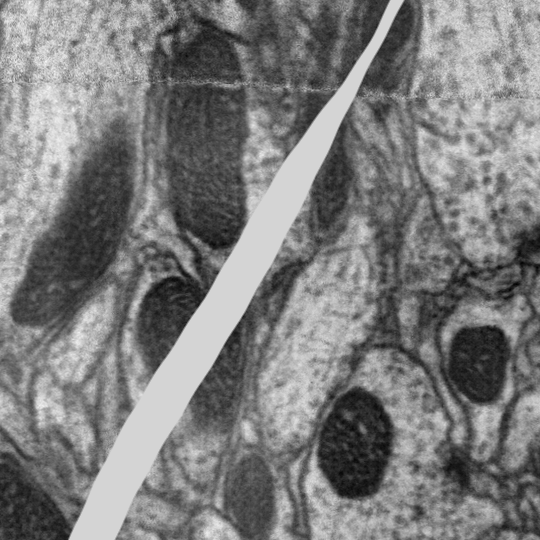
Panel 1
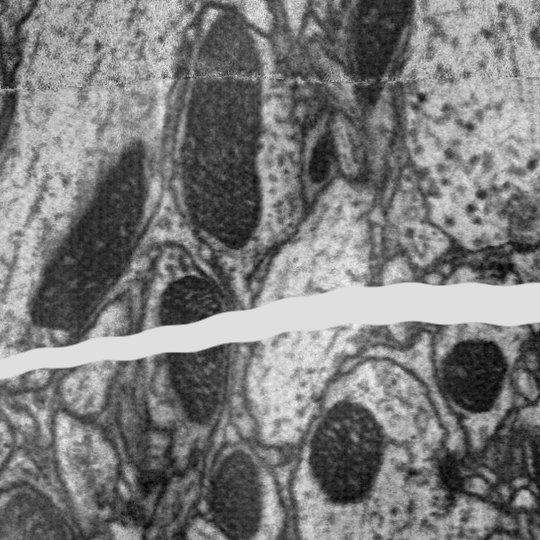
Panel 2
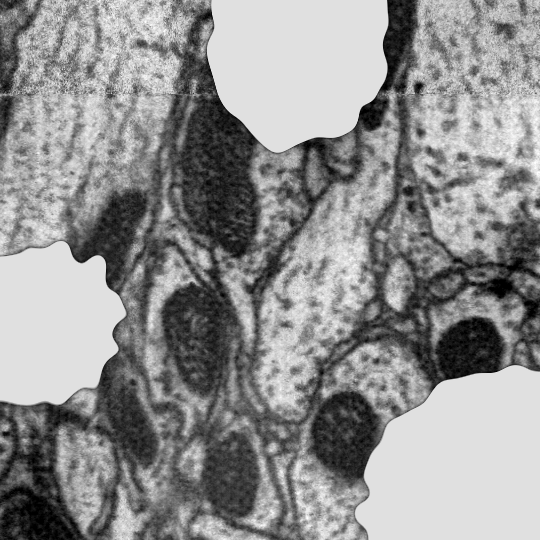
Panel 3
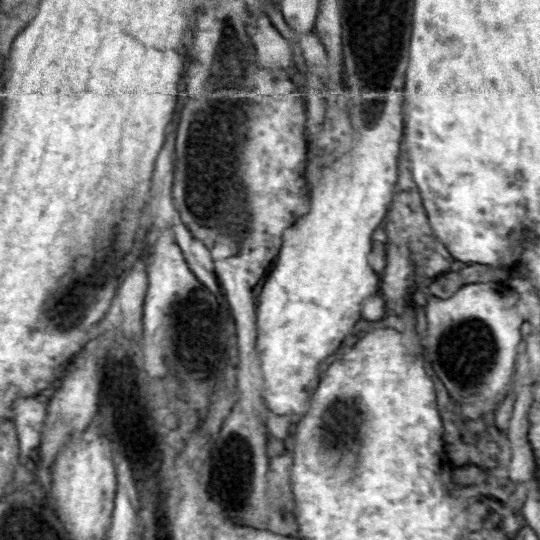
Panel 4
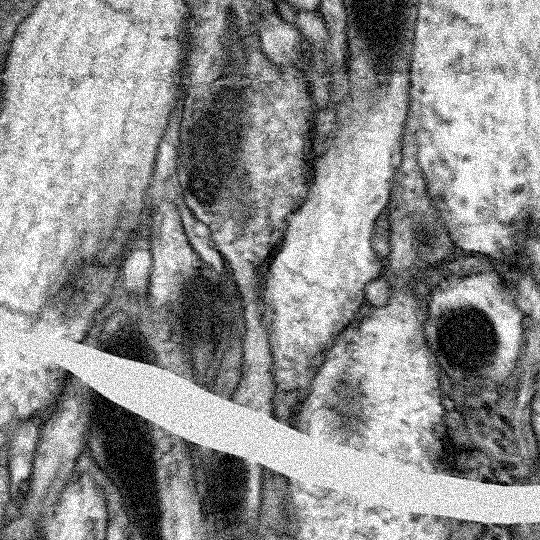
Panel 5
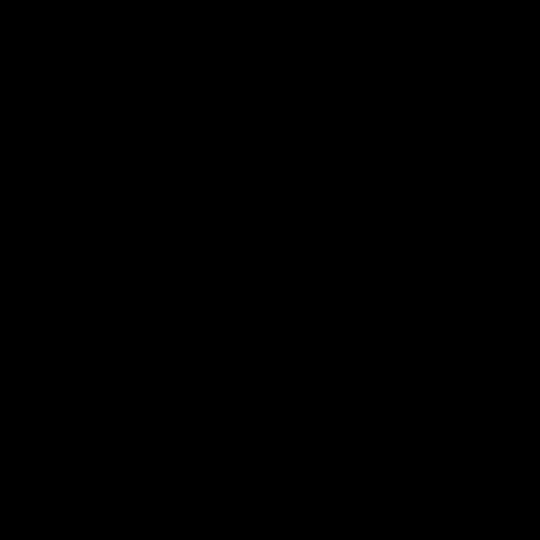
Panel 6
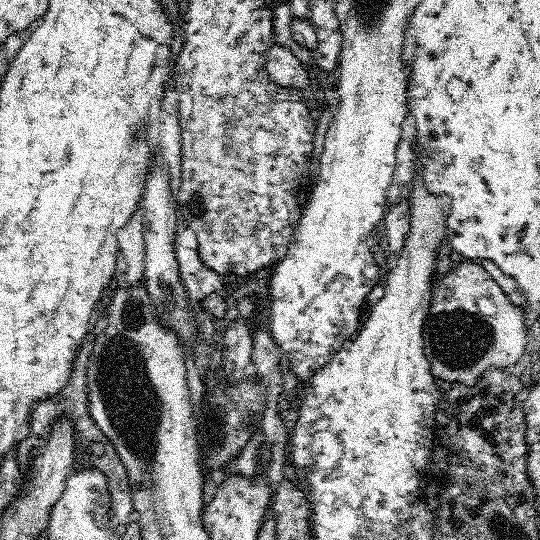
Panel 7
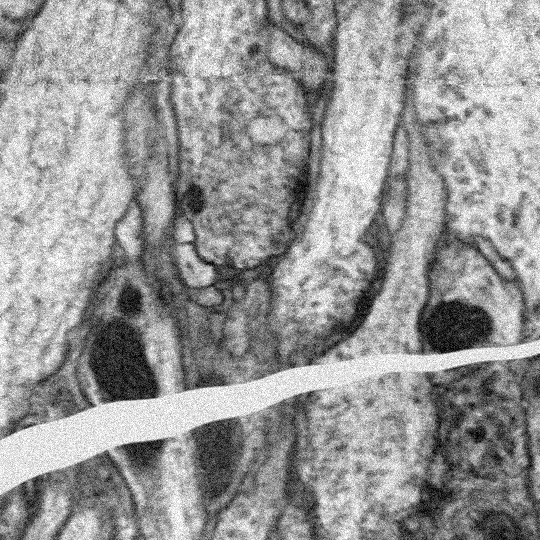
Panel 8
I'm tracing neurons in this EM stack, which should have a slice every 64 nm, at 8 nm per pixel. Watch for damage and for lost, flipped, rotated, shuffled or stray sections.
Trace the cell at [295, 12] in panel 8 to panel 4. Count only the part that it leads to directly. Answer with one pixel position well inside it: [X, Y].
[317, 59]

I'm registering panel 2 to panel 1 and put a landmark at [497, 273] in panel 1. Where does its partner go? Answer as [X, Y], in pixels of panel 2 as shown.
[488, 253]

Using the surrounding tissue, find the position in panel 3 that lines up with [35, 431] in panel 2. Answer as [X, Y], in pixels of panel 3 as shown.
[34, 423]

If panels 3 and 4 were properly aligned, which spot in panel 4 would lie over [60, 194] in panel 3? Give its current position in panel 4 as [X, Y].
[60, 194]

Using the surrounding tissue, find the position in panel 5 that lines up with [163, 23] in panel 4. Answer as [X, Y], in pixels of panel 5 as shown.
[166, 11]

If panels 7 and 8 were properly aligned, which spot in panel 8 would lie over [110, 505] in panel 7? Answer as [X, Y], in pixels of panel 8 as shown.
[116, 529]

